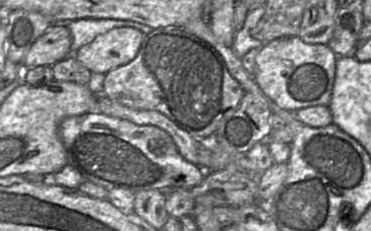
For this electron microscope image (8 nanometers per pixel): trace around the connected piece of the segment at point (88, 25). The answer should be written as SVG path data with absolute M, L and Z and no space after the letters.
M83 18L83 19L77 19L70 21L68 23L60 23L60 24L67 24L68 29L71 32L72 35L72 45L71 45L71 53L70 55L74 55L82 46L85 44L90 43L93 41L98 35L104 34L111 29L119 28L119 27L132 27L135 28L145 35L149 32L151 32L151 27L135 22L130 20L119 20L119 19L94 19L94 18Z

